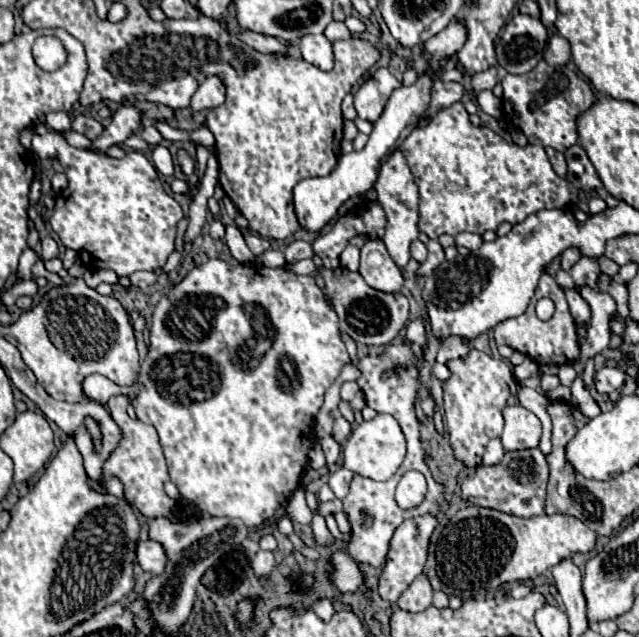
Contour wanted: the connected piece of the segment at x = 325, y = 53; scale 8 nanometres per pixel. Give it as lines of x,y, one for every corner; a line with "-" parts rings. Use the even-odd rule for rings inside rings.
308,34
300,40
302,58
322,70
330,70
334,66
332,44
324,34

